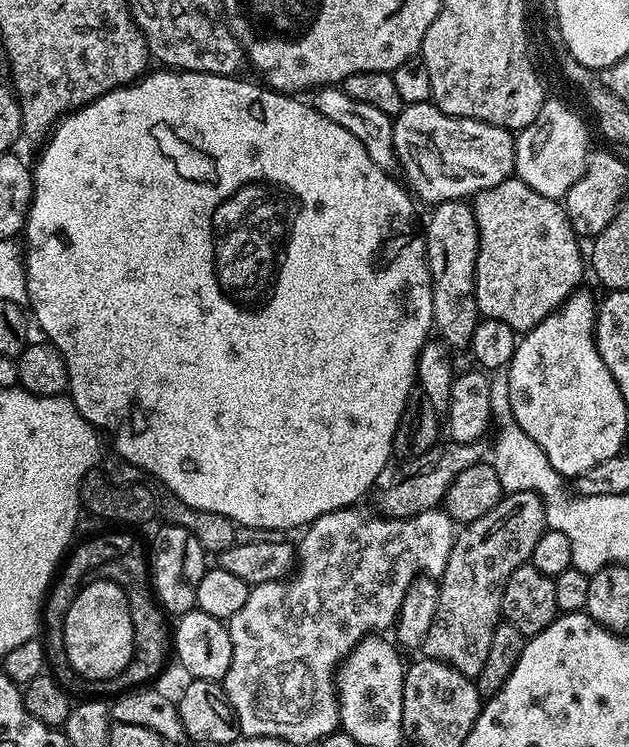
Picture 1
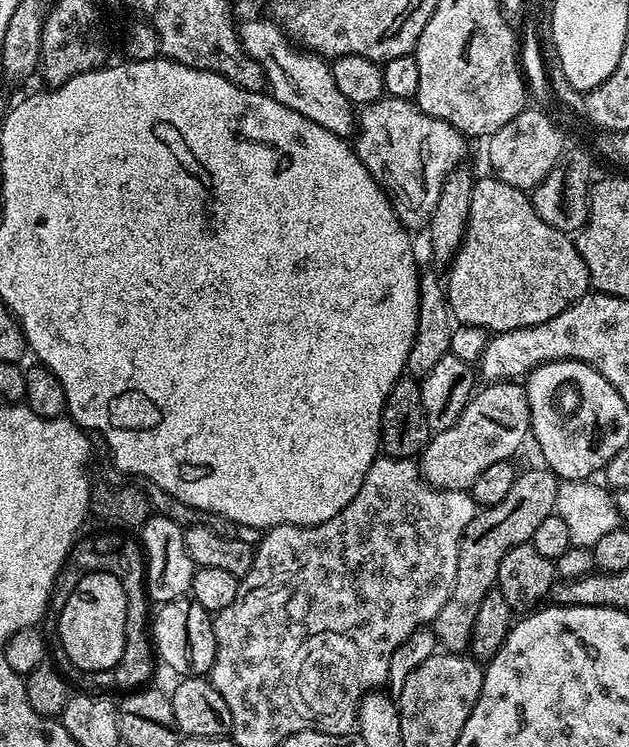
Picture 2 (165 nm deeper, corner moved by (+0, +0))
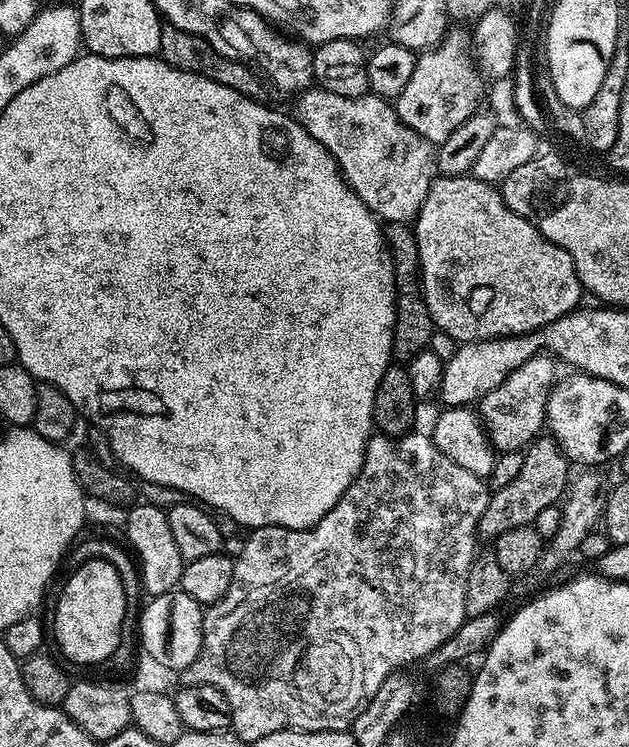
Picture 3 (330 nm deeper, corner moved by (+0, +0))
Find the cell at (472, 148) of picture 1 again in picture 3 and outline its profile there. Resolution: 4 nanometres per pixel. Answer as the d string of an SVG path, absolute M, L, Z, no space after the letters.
M309 86L296 98L294 119L336 160L340 175L373 216L384 222L415 221L434 179L433 145L403 124L395 107L381 96L342 98Z

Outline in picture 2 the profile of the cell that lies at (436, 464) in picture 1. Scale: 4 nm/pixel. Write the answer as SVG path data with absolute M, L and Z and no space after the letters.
M502 380L481 387L462 410L458 422L435 433L418 457L420 474L432 488L468 492L474 478L494 462L512 460L530 436L532 419L525 385Z

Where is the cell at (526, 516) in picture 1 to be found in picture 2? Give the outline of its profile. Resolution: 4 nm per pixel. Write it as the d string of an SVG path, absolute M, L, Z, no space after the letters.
M539 467L529 472L521 471L506 498L489 508L480 508L476 517L466 526L458 546L458 570L452 593L430 625L441 649L449 653L463 653L471 645L478 606L482 604L482 598L496 588L498 562L502 562L506 550L529 543L540 523L555 513L556 495L561 481L551 468Z

